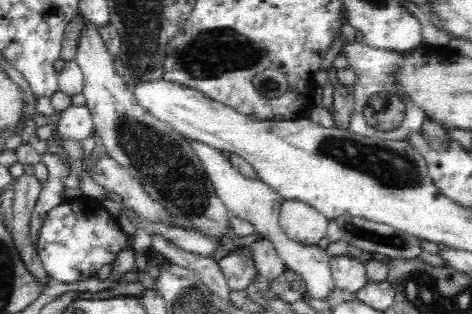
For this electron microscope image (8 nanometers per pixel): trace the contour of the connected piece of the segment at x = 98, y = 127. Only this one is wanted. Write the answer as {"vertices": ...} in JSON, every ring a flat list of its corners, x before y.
{"vertices":[[80,18,84,20,84,27,78,37,74,61,83,75,81,93,84,94,86,107,93,117,93,131,105,145,106,155,116,160,132,178,138,180,145,192,168,213,190,219,201,235,215,239,228,237,224,233,230,225,229,211,226,211,223,201,216,195,189,140,138,104,126,85,125,78,116,74,115,59,101,38,99,27,88,19]]}

